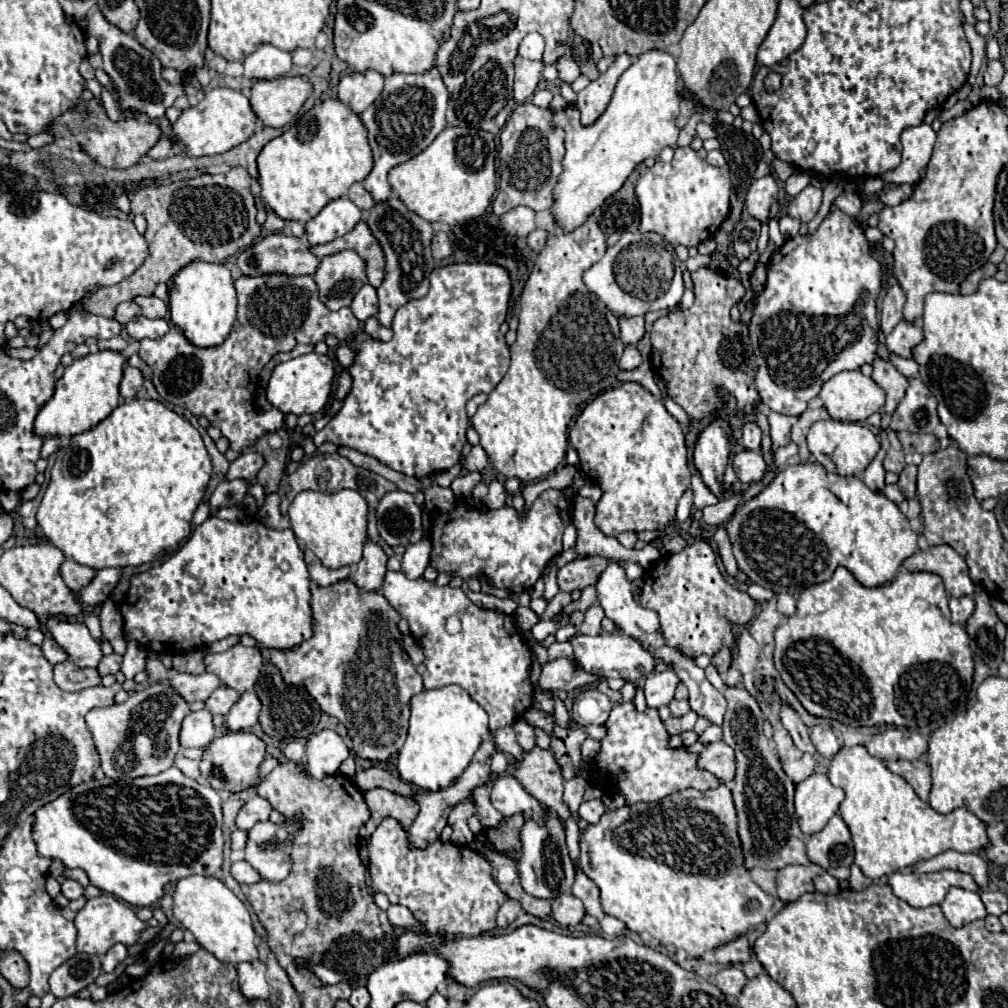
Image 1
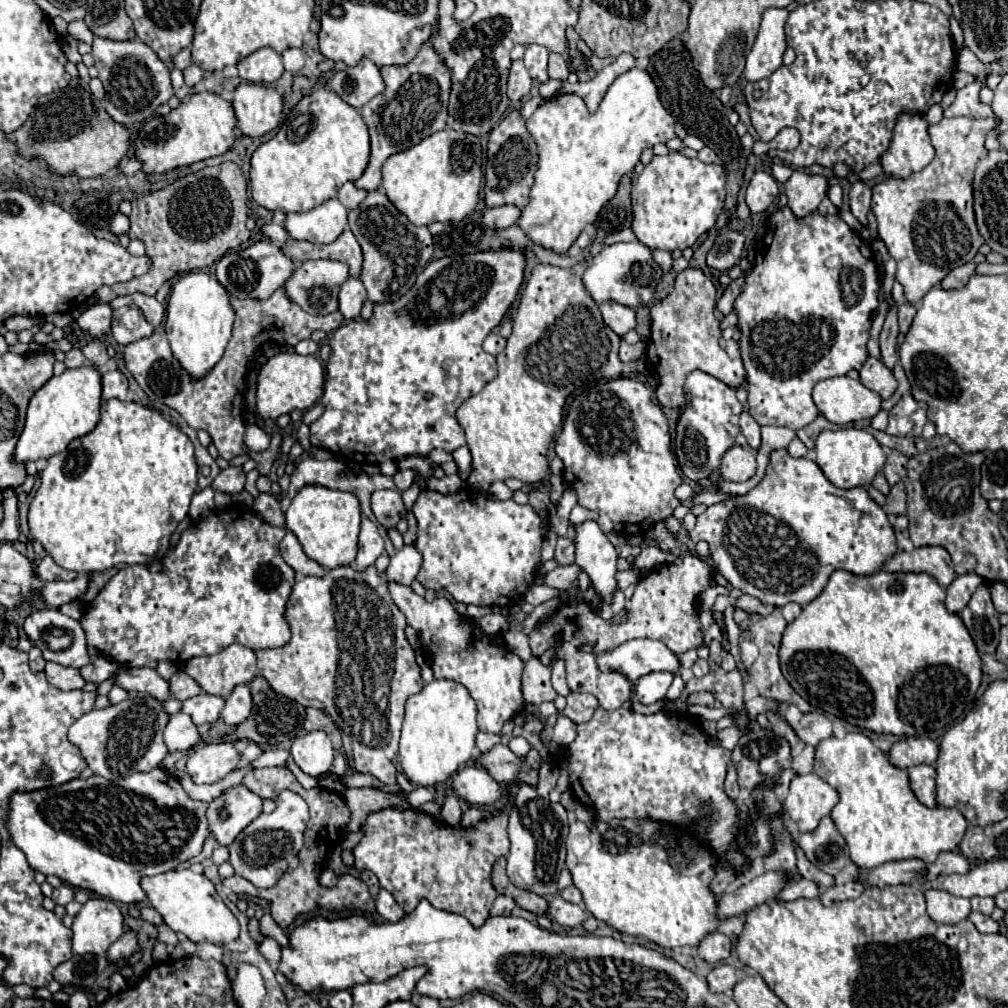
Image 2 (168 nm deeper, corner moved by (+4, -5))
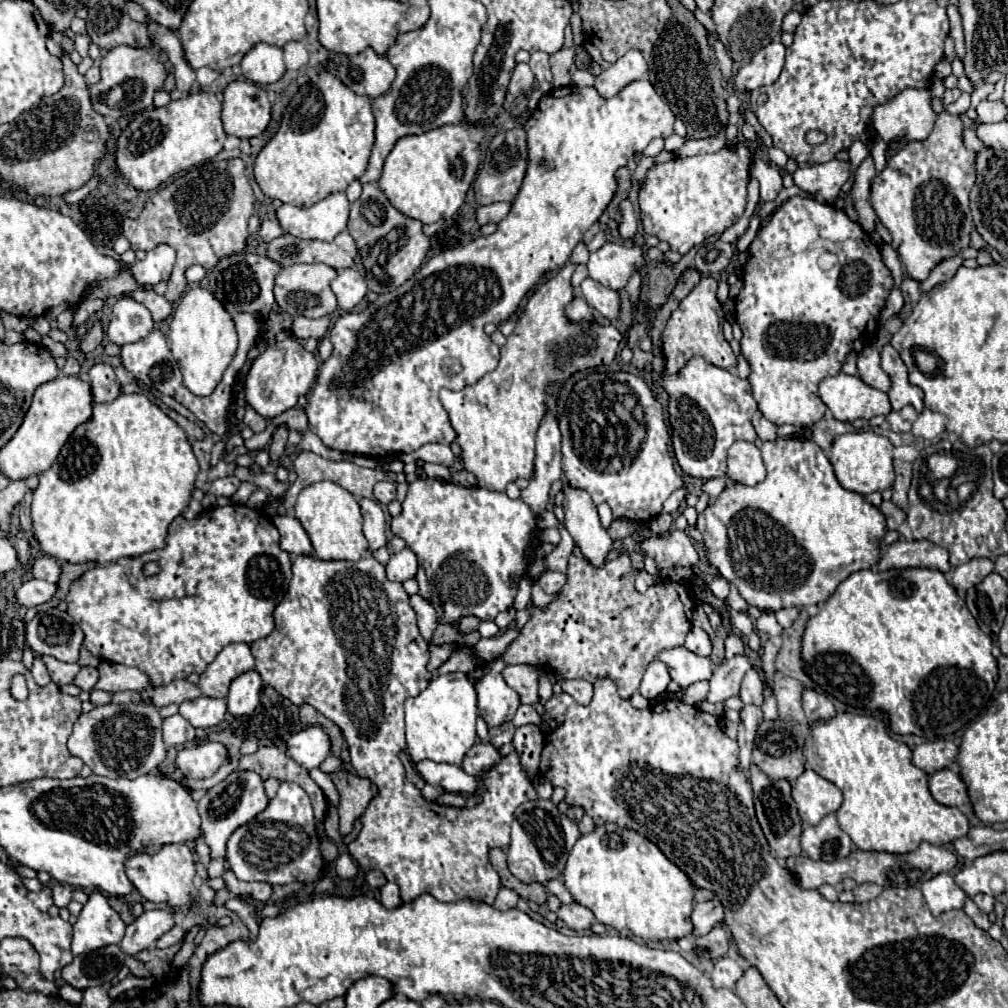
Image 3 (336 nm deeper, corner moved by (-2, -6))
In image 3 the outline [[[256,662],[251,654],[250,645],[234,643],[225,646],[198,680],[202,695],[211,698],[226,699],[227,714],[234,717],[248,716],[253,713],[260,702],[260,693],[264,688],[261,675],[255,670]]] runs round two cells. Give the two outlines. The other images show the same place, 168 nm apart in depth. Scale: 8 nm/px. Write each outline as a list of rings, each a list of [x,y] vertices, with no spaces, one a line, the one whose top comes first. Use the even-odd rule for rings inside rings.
[[[234,643],[225,646],[198,680],[202,695],[226,699],[231,682],[250,670],[255,670],[256,662],[250,645]]]
[[[250,670],[235,678],[226,696],[227,714],[231,718],[252,714],[260,702],[262,688],[264,682],[256,670]]]

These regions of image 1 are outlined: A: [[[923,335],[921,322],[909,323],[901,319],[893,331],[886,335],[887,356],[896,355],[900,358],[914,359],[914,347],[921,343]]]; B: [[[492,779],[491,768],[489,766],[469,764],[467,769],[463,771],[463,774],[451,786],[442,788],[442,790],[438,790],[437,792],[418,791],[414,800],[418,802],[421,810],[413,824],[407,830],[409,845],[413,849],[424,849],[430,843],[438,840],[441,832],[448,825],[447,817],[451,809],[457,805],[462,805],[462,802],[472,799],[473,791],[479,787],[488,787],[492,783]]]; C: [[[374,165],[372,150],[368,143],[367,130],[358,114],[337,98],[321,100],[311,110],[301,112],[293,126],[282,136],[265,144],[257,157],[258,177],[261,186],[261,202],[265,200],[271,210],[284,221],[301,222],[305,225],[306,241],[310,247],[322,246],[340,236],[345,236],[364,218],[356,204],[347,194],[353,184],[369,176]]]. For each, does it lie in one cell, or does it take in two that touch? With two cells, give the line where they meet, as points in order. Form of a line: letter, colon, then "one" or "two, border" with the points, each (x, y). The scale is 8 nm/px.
A: one
B: one
C: two, border (345, 197), (337, 197), (329, 201), (311, 219), (303, 224)

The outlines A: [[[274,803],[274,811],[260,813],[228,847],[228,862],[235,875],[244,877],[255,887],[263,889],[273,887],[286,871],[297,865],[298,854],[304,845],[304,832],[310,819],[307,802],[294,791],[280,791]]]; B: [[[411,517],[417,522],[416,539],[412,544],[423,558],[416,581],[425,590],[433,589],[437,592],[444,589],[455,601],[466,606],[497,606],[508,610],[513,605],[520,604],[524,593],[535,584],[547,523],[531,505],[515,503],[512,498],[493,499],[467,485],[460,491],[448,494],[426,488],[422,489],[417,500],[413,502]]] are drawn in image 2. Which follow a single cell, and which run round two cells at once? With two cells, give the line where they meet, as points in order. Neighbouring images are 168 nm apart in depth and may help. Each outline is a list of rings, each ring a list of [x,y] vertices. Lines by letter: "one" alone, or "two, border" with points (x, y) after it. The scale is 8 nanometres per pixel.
A: one
B: one

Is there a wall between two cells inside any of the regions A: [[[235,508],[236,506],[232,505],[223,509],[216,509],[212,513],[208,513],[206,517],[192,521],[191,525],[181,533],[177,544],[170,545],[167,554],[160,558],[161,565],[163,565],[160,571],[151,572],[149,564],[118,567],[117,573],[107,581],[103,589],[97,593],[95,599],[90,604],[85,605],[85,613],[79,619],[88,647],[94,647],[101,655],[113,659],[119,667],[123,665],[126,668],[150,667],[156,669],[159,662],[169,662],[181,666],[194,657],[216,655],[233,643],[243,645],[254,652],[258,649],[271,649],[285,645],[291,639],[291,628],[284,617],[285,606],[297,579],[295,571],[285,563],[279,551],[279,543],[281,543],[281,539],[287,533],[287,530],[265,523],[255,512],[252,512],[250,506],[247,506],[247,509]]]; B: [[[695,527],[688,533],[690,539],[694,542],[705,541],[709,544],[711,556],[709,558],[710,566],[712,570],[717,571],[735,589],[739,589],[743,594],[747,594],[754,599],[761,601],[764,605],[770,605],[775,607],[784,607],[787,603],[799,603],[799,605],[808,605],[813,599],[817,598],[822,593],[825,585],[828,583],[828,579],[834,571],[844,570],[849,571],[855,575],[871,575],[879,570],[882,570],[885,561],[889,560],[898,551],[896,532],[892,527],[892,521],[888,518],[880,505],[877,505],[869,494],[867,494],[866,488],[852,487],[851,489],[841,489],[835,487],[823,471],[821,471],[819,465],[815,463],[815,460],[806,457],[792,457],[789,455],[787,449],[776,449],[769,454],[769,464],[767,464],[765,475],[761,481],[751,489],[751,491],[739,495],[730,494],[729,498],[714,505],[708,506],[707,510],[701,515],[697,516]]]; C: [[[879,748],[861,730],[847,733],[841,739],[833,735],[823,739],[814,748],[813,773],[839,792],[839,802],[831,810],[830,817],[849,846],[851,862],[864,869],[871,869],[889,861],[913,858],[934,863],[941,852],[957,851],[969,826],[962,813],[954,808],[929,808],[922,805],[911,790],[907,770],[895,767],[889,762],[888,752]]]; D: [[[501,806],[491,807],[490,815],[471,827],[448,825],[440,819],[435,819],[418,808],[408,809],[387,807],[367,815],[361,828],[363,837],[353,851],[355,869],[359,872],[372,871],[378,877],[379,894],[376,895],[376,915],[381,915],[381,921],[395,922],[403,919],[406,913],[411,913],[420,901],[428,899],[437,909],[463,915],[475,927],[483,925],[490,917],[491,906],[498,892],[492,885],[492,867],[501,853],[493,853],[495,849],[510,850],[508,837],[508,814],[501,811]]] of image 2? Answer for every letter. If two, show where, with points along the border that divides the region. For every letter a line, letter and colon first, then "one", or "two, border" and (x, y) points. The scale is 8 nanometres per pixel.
A: one
B: one
C: one
D: two, border (381, 888), (384, 888), (393, 897), (405, 913)

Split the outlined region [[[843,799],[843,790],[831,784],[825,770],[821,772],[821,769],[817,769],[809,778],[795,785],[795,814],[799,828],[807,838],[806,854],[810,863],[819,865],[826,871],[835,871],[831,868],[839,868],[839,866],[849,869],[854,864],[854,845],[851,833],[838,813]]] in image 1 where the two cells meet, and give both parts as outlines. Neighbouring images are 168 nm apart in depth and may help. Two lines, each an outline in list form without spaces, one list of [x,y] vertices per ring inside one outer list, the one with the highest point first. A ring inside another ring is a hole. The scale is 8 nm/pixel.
[[[817,769],[795,785],[794,807],[797,823],[806,838],[821,832],[832,816],[838,814],[844,793],[829,781],[827,772]]]
[[[838,814],[830,818],[825,828],[811,835],[806,841],[806,854],[810,863],[821,866],[826,871],[854,864],[854,845],[851,833],[843,818]]]

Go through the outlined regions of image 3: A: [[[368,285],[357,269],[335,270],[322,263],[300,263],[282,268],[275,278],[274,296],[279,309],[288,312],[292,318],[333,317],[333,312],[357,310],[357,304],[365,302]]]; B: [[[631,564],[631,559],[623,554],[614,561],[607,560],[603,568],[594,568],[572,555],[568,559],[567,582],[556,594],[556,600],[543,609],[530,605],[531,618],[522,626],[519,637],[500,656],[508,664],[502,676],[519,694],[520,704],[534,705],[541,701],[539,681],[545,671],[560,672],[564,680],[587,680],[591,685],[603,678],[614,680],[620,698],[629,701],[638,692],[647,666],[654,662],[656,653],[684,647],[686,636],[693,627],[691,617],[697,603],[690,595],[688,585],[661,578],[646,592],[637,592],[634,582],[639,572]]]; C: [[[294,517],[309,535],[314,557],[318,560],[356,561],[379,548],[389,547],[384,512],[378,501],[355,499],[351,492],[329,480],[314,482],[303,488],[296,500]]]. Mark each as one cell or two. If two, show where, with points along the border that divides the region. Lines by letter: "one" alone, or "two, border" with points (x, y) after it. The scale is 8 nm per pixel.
A: two, border (338, 271), (330, 282), (330, 288), (337, 300), (339, 311)
B: two, border (508, 665), (528, 663), (538, 665), (544, 671)
C: two, border (358, 499), (358, 506), (363, 519), (361, 526), (362, 534), (366, 539), (369, 553)

